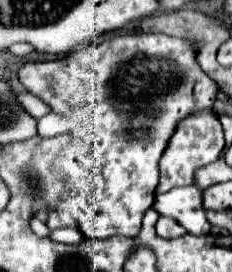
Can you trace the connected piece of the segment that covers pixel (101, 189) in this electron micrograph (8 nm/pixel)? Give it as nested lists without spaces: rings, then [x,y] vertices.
[[[166,34],[114,36],[114,38],[104,40],[104,42],[100,42],[100,44],[94,44],[94,46],[88,46],[88,48],[84,48],[84,50],[72,52],[70,56],[60,58],[60,60],[52,60],[52,62],[26,62],[26,64],[18,70],[18,80],[22,82],[22,86],[24,86],[28,92],[32,92],[32,94],[38,96],[40,100],[44,100],[44,102],[52,108],[52,112],[56,112],[58,116],[62,116],[62,122],[64,122],[64,132],[58,134],[58,136],[64,136],[66,142],[60,146],[58,152],[54,152],[52,172],[56,174],[56,178],[64,180],[64,192],[66,192],[66,196],[60,198],[52,208],[47,208],[47,211],[52,212],[52,210],[56,210],[56,212],[68,214],[70,218],[76,220],[77,227],[62,226],[62,228],[80,228],[80,232],[82,232],[86,239],[93,240],[104,238],[104,236],[112,236],[112,234],[136,236],[136,234],[140,232],[144,212],[154,204],[154,190],[156,190],[156,184],[158,184],[158,178],[160,178],[158,160],[160,160],[160,156],[162,156],[162,152],[164,152],[164,148],[166,148],[166,144],[168,144],[168,140],[170,140],[176,124],[178,124],[184,116],[190,116],[192,112],[196,112],[198,108],[200,108],[200,110],[212,108],[212,106],[214,106],[214,100],[216,100],[216,84],[214,84],[212,78],[208,78],[208,76],[202,72],[202,68],[198,66],[198,62],[196,62],[196,50],[192,48],[192,44],[186,42],[186,40],[180,40],[180,38],[166,36]]]

